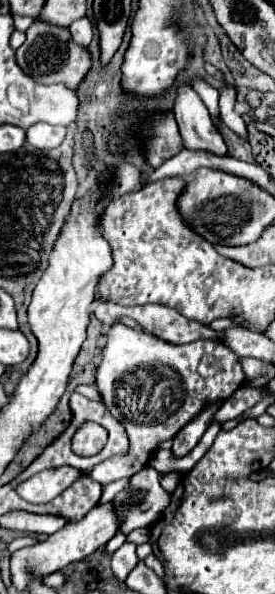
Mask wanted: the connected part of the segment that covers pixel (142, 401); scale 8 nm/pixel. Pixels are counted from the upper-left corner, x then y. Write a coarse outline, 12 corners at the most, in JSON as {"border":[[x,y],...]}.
{"border":[[116,323],[96,389],[128,453],[20,483],[48,503],[80,477],[130,479],[244,375],[222,343]]}

